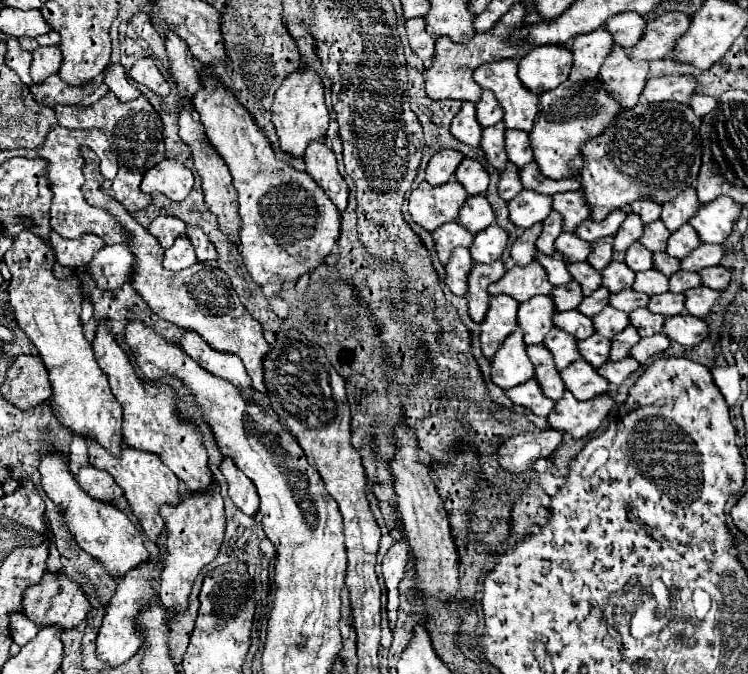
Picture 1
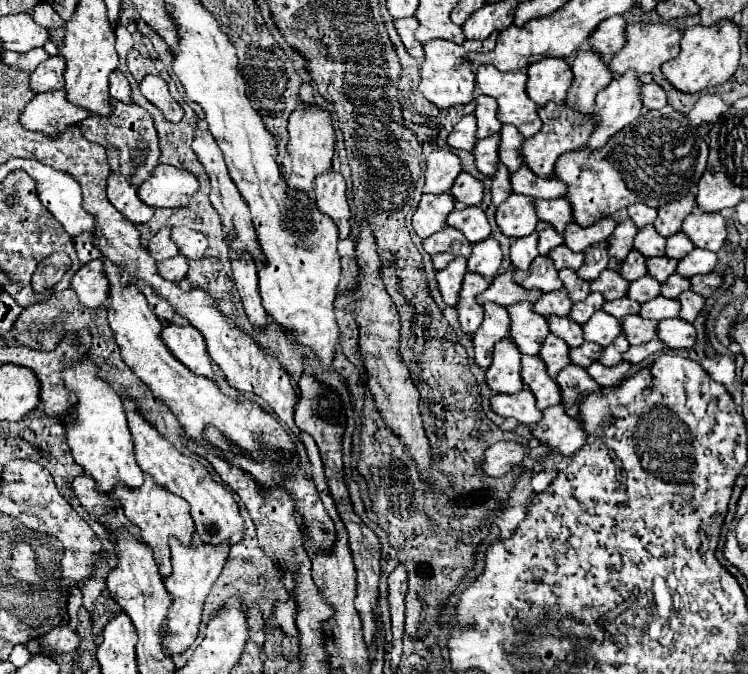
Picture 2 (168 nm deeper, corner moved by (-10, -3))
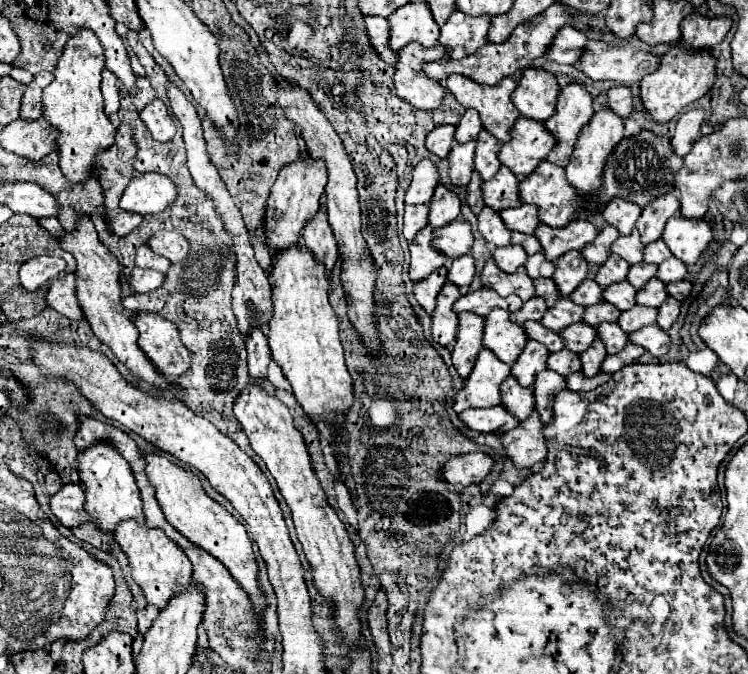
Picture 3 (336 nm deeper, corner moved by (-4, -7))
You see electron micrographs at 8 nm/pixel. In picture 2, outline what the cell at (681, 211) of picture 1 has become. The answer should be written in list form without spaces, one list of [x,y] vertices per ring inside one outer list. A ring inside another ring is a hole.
[[[687,195],[679,201],[671,201],[663,207],[659,207],[659,215],[655,219],[655,229],[663,235],[663,237],[671,237],[675,233],[681,231],[681,225],[683,225],[683,219],[687,215],[693,213],[693,209],[697,207],[697,201],[695,201],[695,195]]]

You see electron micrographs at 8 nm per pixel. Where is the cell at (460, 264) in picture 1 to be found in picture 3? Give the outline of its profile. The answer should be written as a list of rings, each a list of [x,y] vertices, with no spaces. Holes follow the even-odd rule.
[[[439,267],[439,269],[435,269],[429,277],[425,277],[423,281],[417,281],[417,283],[415,283],[415,287],[413,287],[415,299],[417,299],[417,303],[419,303],[427,313],[433,313],[437,293],[439,293],[441,287],[445,285],[445,281],[447,281],[447,269],[445,269],[445,267]]]

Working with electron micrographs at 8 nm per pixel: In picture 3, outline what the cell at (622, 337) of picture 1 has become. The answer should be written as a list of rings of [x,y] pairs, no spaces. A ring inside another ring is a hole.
[[[593,341],[593,345],[589,345],[589,349],[585,353],[581,353],[581,373],[585,373],[585,377],[593,377],[599,373],[599,367],[605,359],[605,349],[601,347],[601,341]]]

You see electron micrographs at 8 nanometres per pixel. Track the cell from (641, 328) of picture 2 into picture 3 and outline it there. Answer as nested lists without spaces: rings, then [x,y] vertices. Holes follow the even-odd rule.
[[[605,323],[605,325],[599,325],[597,327],[597,337],[603,341],[605,349],[607,349],[607,355],[615,355],[619,353],[627,343],[627,333],[621,331],[619,325],[615,323]]]

